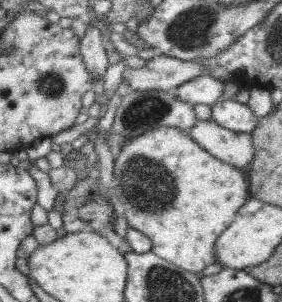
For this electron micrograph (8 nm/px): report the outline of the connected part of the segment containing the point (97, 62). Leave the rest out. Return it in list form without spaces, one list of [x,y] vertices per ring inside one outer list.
[[[93,21],[87,28],[80,45],[80,52],[83,56],[84,64],[87,69],[90,69],[90,74],[95,80],[103,78],[105,70],[110,65],[107,62],[105,45],[103,45],[103,40],[106,37],[101,32],[101,26],[101,23]]]

